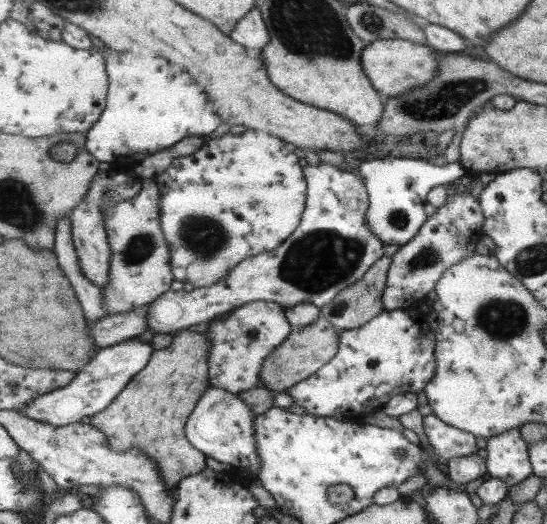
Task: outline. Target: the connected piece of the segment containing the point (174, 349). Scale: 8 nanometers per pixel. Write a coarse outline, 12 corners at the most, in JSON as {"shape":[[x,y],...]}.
{"shape":[[187,329],[89,423],[155,460],[168,490],[207,467],[185,424],[212,339]]}

